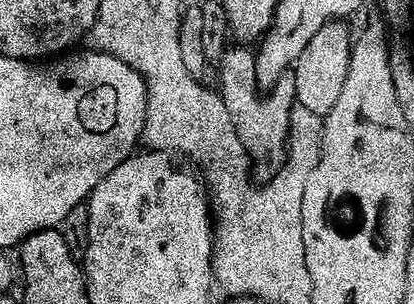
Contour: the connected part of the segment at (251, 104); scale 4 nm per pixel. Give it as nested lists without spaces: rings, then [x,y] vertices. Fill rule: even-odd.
[[[235,45],[226,50],[223,59],[217,64],[219,70],[218,94],[222,95],[225,101],[225,109],[229,109],[229,117],[233,117],[233,129],[237,129],[237,137],[242,137],[243,143],[251,150],[254,155],[255,163],[258,163],[258,174],[262,177],[272,175],[272,172],[279,168],[283,161],[283,141],[287,131],[287,122],[293,117],[293,109],[298,104],[297,81],[294,74],[287,74],[281,77],[281,81],[276,87],[270,88],[264,94],[257,81],[257,65],[255,64],[256,52],[243,45]]]

